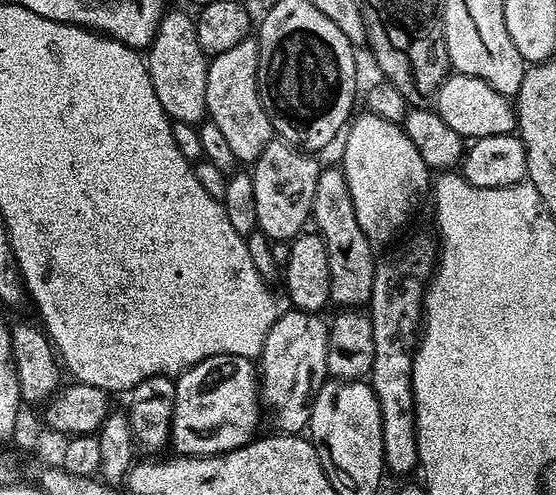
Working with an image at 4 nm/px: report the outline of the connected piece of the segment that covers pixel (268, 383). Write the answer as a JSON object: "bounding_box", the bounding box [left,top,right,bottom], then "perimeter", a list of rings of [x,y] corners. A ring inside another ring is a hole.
{"bounding_box":[260,310,328,434],"perimeter":[[[297,310],[283,311],[264,338],[260,357],[260,395],[263,405],[274,415],[279,433],[302,434],[310,422],[310,403],[328,379],[327,321],[321,315]]]}

